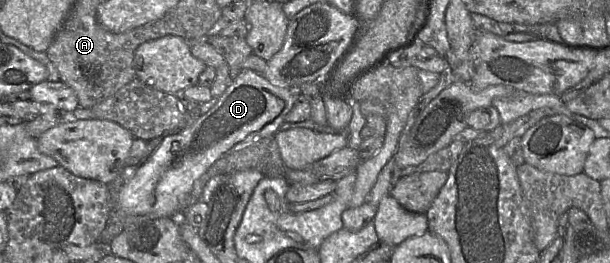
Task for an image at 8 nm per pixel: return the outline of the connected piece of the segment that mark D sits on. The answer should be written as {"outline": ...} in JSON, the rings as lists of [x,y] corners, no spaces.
{"outline":[[[242,69],[208,113],[201,115],[190,127],[165,138],[150,158],[128,176],[116,195],[115,208],[129,215],[145,215],[149,219],[174,216],[179,216],[180,219],[183,199],[191,190],[193,183],[228,152],[240,151],[260,138],[275,137],[284,124],[286,115],[291,111],[296,95],[296,89],[273,85],[262,74]]]}

